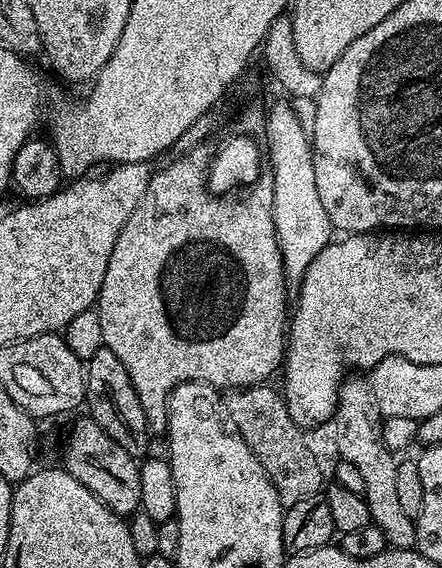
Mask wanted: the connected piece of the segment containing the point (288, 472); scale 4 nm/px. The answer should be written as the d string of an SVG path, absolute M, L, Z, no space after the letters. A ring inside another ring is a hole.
M265 383L229 392L223 398L222 405L227 412L228 409L232 412L231 424L235 432L246 443L246 447L250 447L258 463L262 463L262 471L266 471L270 483L274 483L274 491L278 491L280 504L287 507L298 503L298 499L317 496L325 488L326 480L304 438L305 430L296 425L294 419L290 419L283 392L270 386Z

